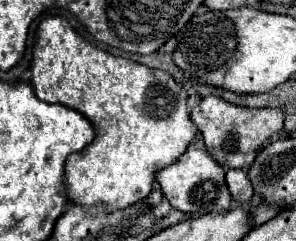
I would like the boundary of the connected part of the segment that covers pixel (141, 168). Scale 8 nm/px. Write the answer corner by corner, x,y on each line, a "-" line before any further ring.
50,16
40,22
36,30
36,44
30,70
32,70
30,84
40,100
58,102
80,112
90,120
92,128
96,130
94,140
80,152
68,156
64,164
66,198
72,204
80,206
108,204
106,210
114,212
144,200
152,192
154,172
176,162
198,134
198,128
190,120
190,110
186,106
188,96
170,74
162,70
152,70
128,58
112,56
88,44
74,32
74,28
62,16

